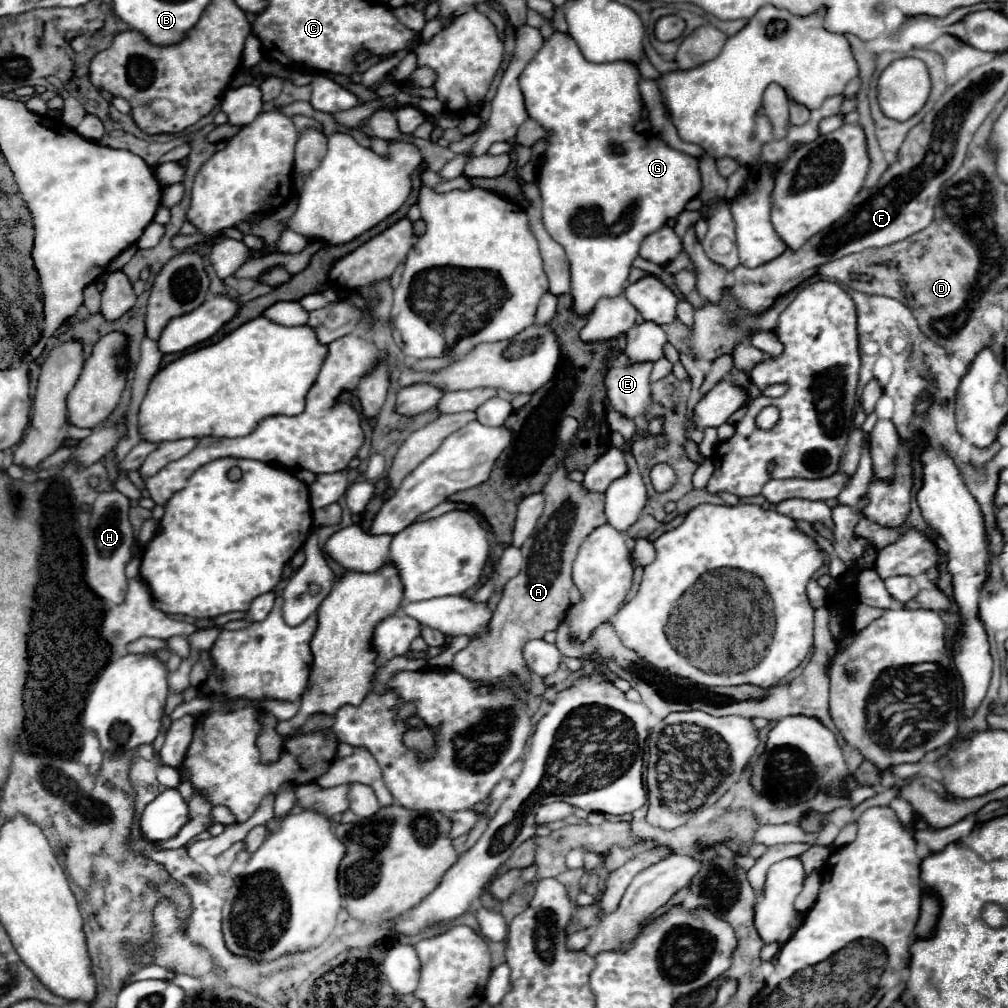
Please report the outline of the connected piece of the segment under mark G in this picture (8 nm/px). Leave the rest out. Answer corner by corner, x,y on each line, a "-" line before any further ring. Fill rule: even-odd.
553,30
553,34
543,42
539,52
533,56
533,60
525,66
525,70
519,76
519,86
521,86
521,92
525,96
525,108
529,112
529,118
533,118
547,132
547,136
545,136
547,148
545,148
545,154
541,156
541,160
537,164
537,186
539,186
541,196
543,196
541,210
543,210
545,228
553,236
553,240
559,242
565,248
567,258
571,262
571,294
573,294
573,308
575,308
577,314
589,314
595,308
595,304
601,296
617,296
625,288
629,270
633,266
633,260
639,254
641,240
645,236
661,230
667,224
667,220
677,218
685,210
685,204
701,192
699,158
667,146
659,136
645,136
645,134
639,134
635,130
635,124
639,122
641,110
643,110
643,100
641,100
641,94
639,94
639,78
641,78
639,68
633,62
617,60
617,62
607,62
607,64
593,64
593,62
585,60
581,50
577,48
575,40
569,34
559,32
559,30

